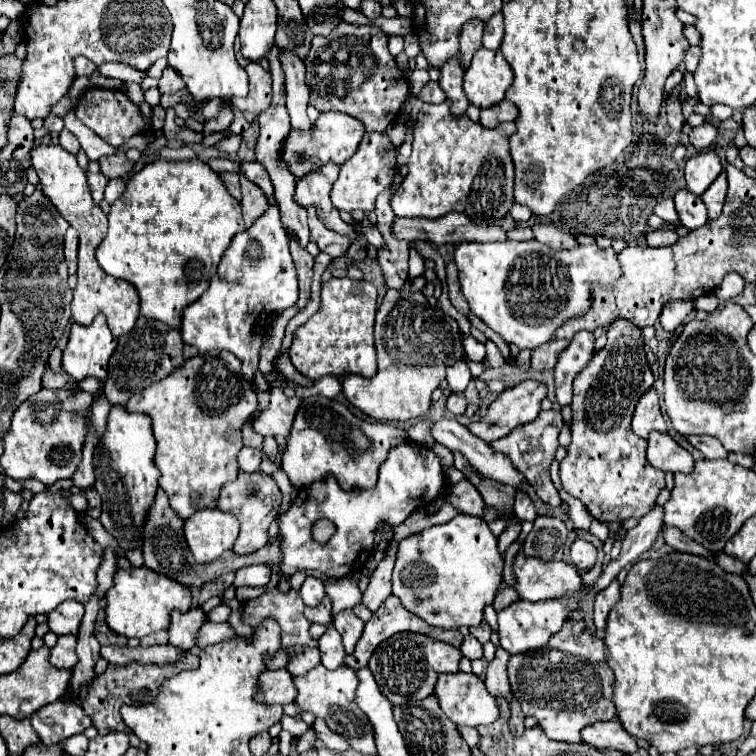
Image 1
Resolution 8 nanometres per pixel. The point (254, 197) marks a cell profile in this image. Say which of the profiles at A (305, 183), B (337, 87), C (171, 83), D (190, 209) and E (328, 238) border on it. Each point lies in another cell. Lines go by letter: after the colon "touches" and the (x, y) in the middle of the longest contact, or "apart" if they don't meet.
A: apart
B: apart
C: apart
D: touches (242, 215)
E: apart

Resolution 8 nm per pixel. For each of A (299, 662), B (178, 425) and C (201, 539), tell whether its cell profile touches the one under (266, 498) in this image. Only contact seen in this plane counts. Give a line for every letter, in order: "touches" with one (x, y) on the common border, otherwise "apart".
A: apart
B: touches (223, 485)
C: touches (237, 520)

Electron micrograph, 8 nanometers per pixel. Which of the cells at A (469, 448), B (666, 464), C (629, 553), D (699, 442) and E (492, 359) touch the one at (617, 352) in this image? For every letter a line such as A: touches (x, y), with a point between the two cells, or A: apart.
A: apart
B: touches (649, 461)
C: touches (647, 511)
D: apart
E: apart

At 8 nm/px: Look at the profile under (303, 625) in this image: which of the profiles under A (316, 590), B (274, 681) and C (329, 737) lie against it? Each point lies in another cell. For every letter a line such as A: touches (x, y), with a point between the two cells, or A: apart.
A: touches (301, 597)
B: touches (276, 669)
C: apart

